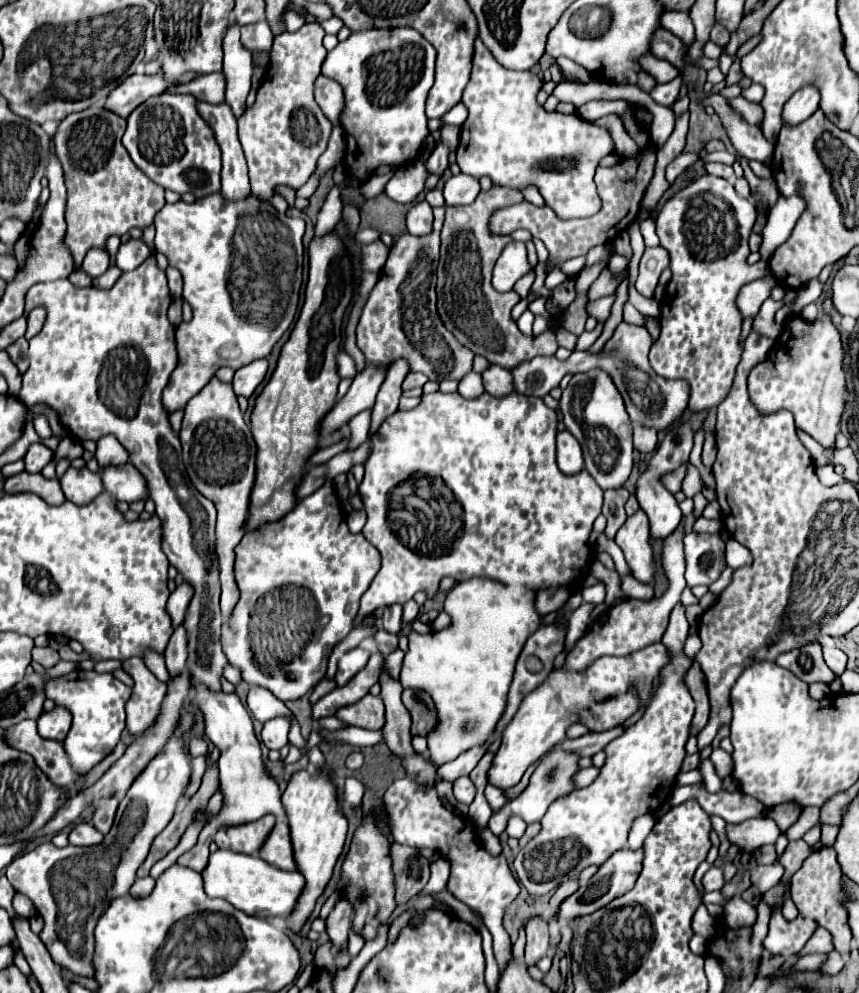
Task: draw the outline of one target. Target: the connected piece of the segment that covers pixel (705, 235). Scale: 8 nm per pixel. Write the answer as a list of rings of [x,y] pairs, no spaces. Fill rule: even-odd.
[[[703,175],[689,183],[685,189],[677,191],[665,205],[661,207],[661,213],[657,217],[657,235],[661,247],[665,247],[671,255],[671,281],[665,287],[665,295],[661,299],[661,335],[655,341],[655,345],[649,351],[649,363],[653,371],[665,379],[683,379],[689,381],[689,405],[687,409],[707,411],[713,405],[719,405],[735,377],[735,367],[741,361],[741,347],[739,347],[739,333],[741,333],[741,313],[735,307],[735,299],[739,289],[759,277],[765,277],[769,273],[767,263],[755,263],[749,265],[745,259],[749,255],[749,233],[753,227],[753,221],[757,219],[757,211],[753,203],[739,197],[725,179]]]

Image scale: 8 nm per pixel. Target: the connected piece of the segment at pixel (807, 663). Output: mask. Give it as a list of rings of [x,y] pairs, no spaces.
[[[809,643],[809,645],[803,645],[801,649],[791,649],[789,653],[783,653],[781,657],[777,657],[775,663],[789,669],[805,683],[821,681],[831,685],[835,681],[835,673],[823,661],[819,643]]]

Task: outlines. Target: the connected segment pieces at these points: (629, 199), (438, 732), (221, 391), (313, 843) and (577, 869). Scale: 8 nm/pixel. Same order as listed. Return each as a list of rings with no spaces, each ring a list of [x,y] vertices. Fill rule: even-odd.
[[[649,145],[645,151],[639,151],[635,157],[623,159],[613,167],[599,167],[597,169],[595,183],[597,183],[597,193],[603,201],[603,209],[593,217],[561,221],[561,219],[557,219],[553,209],[535,207],[529,201],[521,201],[517,205],[509,205],[505,209],[495,211],[489,217],[489,231],[491,233],[511,233],[519,227],[525,227],[533,237],[537,237],[545,243],[545,247],[549,251],[547,273],[551,273],[551,271],[559,269],[561,263],[565,263],[567,259],[587,255],[587,251],[591,247],[613,241],[623,229],[627,229],[635,221],[639,207],[641,207],[641,199],[645,195],[645,189],[655,175],[655,161],[657,161],[655,153],[657,153],[655,145]]]
[[[473,577],[457,583],[445,599],[445,613],[451,617],[447,629],[425,635],[411,631],[407,635],[409,651],[399,681],[403,687],[427,691],[435,703],[437,725],[427,733],[427,751],[437,767],[477,745],[485,745],[493,735],[507,705],[515,661],[527,637],[541,627],[533,601],[535,593],[521,593],[521,585],[503,585],[493,579]],[[487,625],[505,625],[511,629],[489,635]]]
[[[213,377],[185,407],[183,427],[179,433],[183,445],[183,465],[195,489],[211,499],[217,507],[215,545],[221,569],[221,613],[227,619],[239,599],[239,589],[233,581],[235,545],[245,535],[245,523],[249,517],[249,497],[255,483],[255,455],[257,447],[249,427],[243,423],[237,397],[229,383]]]
[[[307,771],[295,773],[281,801],[285,805],[285,813],[289,821],[293,859],[297,861],[297,871],[305,877],[305,887],[301,891],[301,897],[293,913],[285,917],[287,929],[293,933],[299,933],[301,927],[307,923],[317,899],[321,897],[321,893],[325,891],[333,875],[333,867],[345,845],[347,819],[343,817],[343,811],[337,799],[337,787],[327,775],[317,775],[317,773],[307,773]]]
[[[677,603],[661,639],[671,653],[671,661],[659,673],[659,687],[649,707],[637,723],[627,727],[603,749],[605,765],[599,769],[595,781],[585,789],[575,789],[553,801],[541,819],[541,831],[517,853],[515,873],[531,895],[545,895],[555,889],[565,875],[575,877],[589,865],[599,867],[605,863],[615,851],[627,845],[633,821],[645,813],[655,813],[669,799],[685,757],[685,743],[695,713],[693,697],[685,685],[685,673],[693,663],[683,653],[687,633],[685,607]],[[543,853],[549,853],[549,859],[543,859]]]

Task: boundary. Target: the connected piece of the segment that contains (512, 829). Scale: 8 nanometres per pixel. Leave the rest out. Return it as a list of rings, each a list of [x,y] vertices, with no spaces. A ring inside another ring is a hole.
[[[509,817],[509,823],[507,823],[507,829],[505,831],[507,831],[509,837],[519,839],[525,833],[525,827],[527,827],[527,823],[521,821],[521,817]]]

